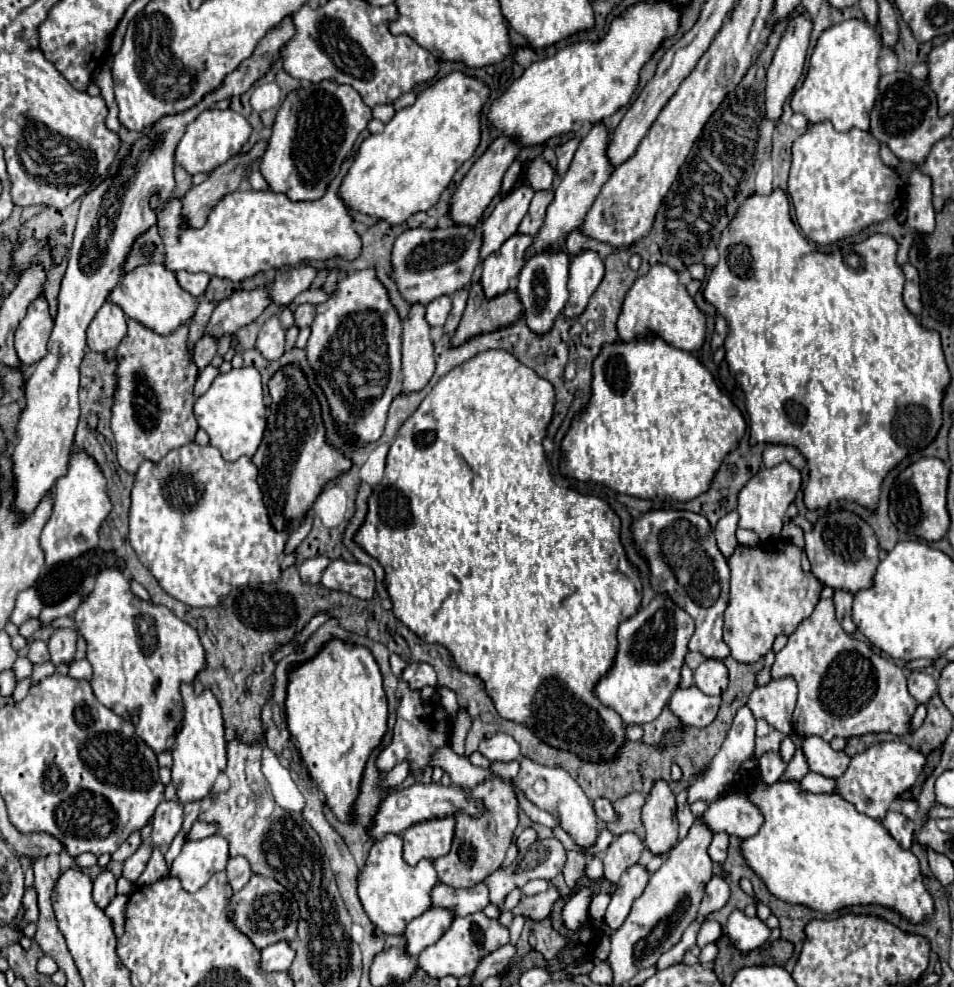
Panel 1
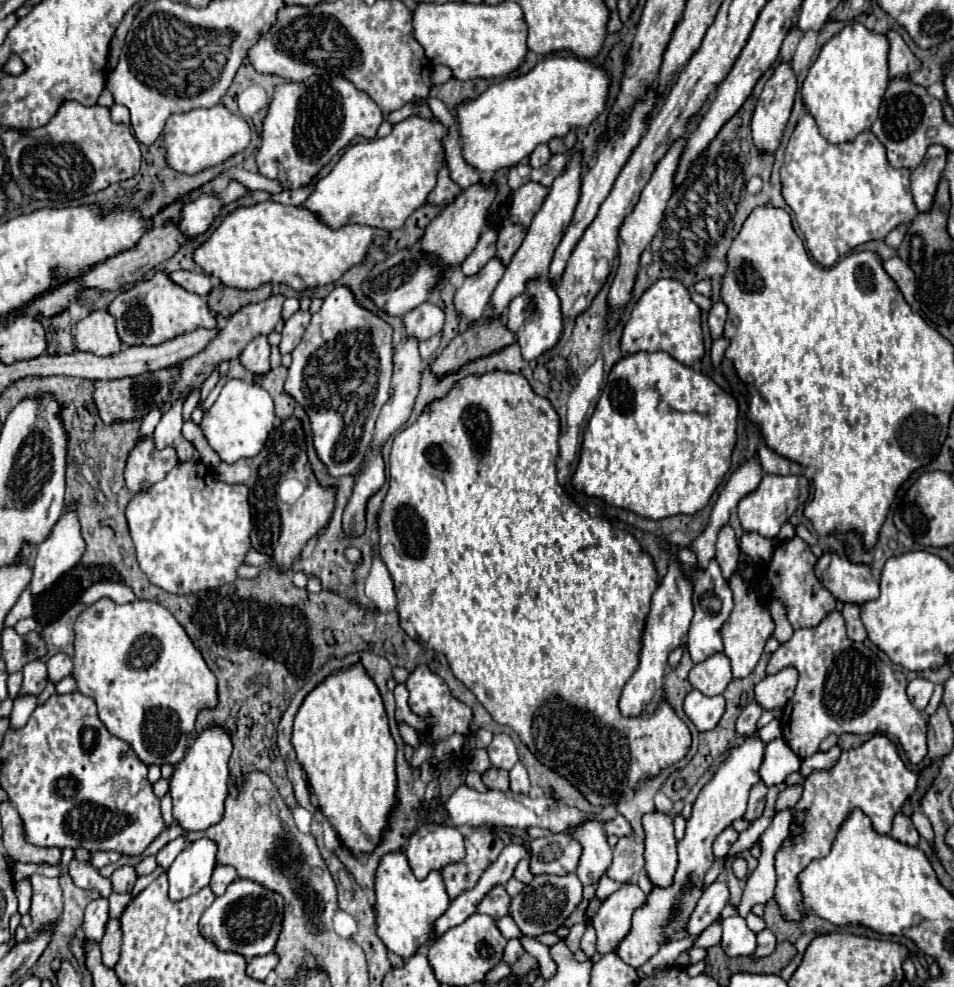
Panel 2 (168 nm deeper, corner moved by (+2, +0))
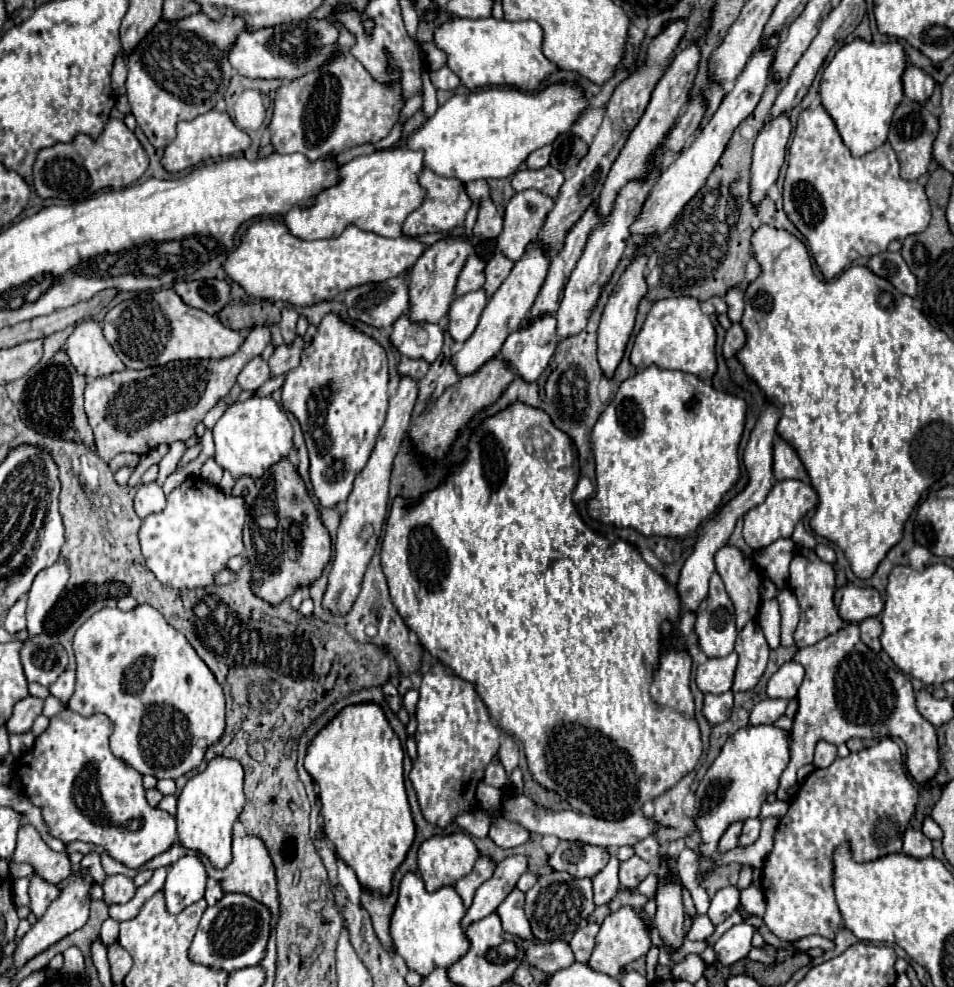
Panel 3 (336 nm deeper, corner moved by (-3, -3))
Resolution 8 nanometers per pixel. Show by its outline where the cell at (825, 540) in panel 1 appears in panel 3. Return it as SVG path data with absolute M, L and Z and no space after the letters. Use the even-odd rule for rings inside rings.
M852 582L836 590L836 608L846 622L880 616L884 600L876 588L858 588Z

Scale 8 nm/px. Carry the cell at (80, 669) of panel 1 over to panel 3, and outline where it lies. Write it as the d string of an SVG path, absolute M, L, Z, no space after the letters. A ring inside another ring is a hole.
M50 694L50 696L46 698L46 702L44 702L44 710L42 710L42 714L50 718L50 716L56 716L58 712L62 712L62 710L64 710L64 702L62 702L60 698L56 698L56 696Z

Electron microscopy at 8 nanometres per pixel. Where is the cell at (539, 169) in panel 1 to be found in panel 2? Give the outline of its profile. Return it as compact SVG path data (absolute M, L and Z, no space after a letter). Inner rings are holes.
M533 181L525 183L517 191L513 191L513 201L511 201L507 219L511 223L517 223L527 229L531 219L535 217L535 213L541 209L547 193L549 193L549 189L539 183L533 183Z

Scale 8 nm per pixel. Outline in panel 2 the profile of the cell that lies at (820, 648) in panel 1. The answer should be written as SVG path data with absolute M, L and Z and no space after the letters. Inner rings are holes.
M839 611L829 613L827 619L813 629L797 629L793 637L773 653L767 673L777 673L785 667L799 671L799 683L795 695L783 709L781 731L799 759L815 755L819 743L831 733L883 733L901 743L911 765L919 765L925 759L927 721L905 695L905 675L883 663L865 643L851 641Z

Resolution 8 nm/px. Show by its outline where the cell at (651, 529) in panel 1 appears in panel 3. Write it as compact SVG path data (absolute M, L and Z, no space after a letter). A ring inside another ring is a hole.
M718 572L712 574L710 592L696 610L694 632L698 634L700 650L708 658L728 656L734 650L734 640L738 634L734 604Z

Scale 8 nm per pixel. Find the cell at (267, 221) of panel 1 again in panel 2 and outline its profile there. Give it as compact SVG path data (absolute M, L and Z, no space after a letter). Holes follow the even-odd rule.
M265 201L229 213L193 257L203 273L217 277L227 287L257 289L263 283L283 283L303 293L331 285L345 271L359 265L369 255L375 237L387 239L389 231L363 225L345 225L333 231L307 209Z

